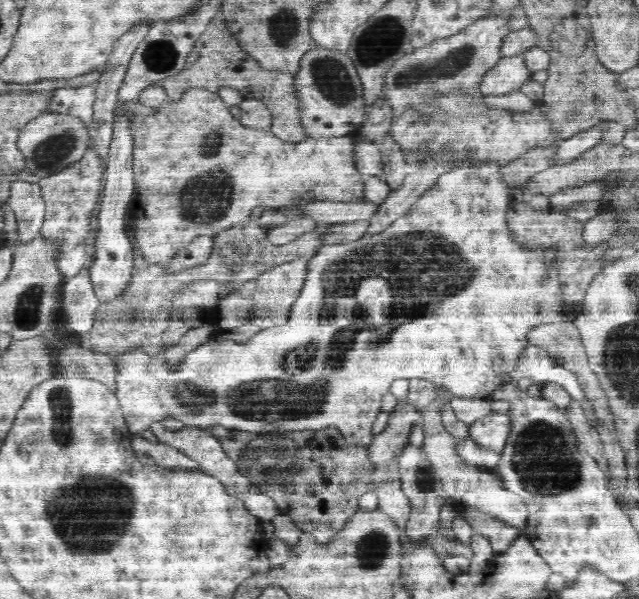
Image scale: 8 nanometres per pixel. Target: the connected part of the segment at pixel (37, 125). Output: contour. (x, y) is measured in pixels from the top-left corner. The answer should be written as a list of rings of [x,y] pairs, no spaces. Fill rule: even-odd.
[[[49,110],[30,120],[20,130],[18,147],[25,155],[27,171],[47,178],[84,158],[90,148],[90,132],[81,117]]]

